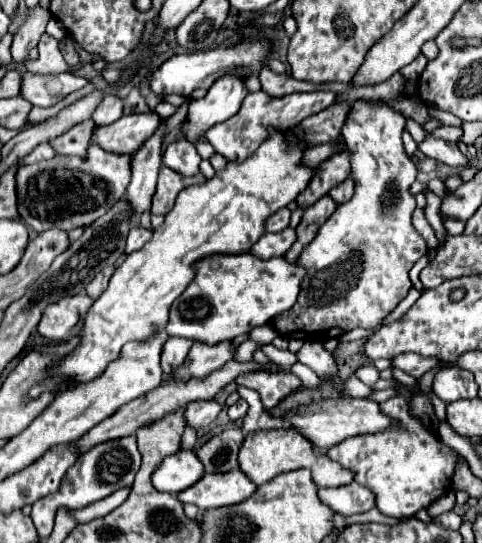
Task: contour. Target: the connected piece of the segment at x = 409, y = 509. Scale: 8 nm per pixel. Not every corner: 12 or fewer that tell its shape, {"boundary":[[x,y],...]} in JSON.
{"boundary":[[409,416],[327,450],[375,508],[409,518],[451,490],[455,452]]}

